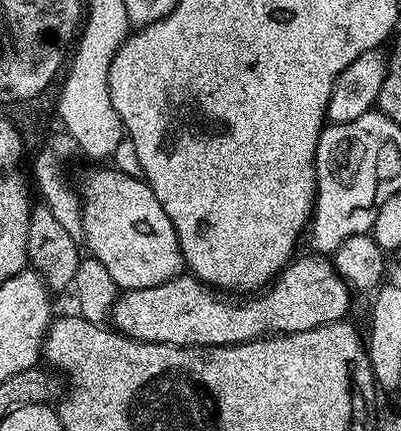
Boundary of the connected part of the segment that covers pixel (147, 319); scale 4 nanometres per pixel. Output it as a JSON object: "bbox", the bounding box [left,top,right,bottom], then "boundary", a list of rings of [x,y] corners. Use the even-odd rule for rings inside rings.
{"bbox":[111,255,353,348],"boundary":[[[297,255],[288,267],[273,279],[271,284],[255,293],[251,298],[229,298],[227,295],[217,294],[203,280],[198,280],[191,274],[181,274],[158,286],[129,288],[112,305],[111,323],[114,325],[115,331],[129,336],[131,340],[154,342],[155,344],[181,344],[183,348],[245,344],[247,340],[268,338],[273,334],[314,330],[318,326],[341,323],[347,317],[344,315],[347,314],[348,307],[352,304],[353,293],[347,282],[340,277],[335,263],[327,255],[307,255]]]}

